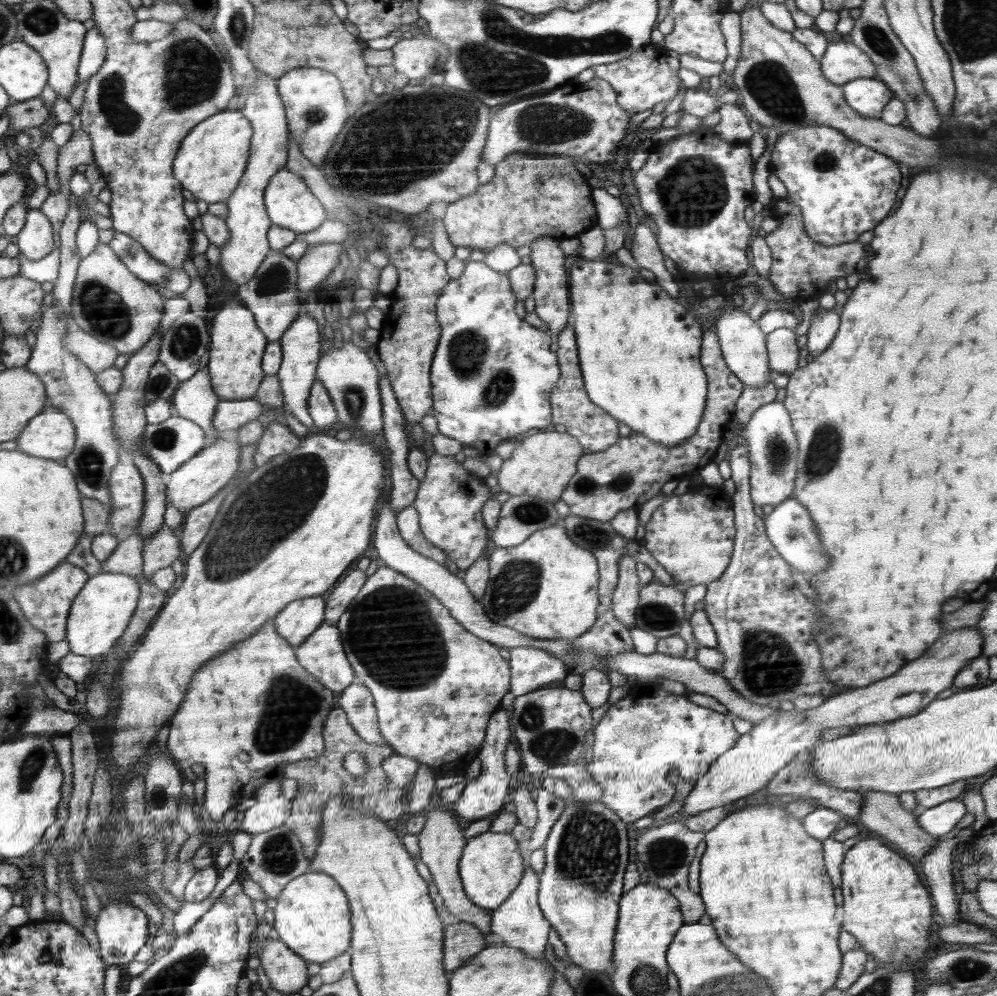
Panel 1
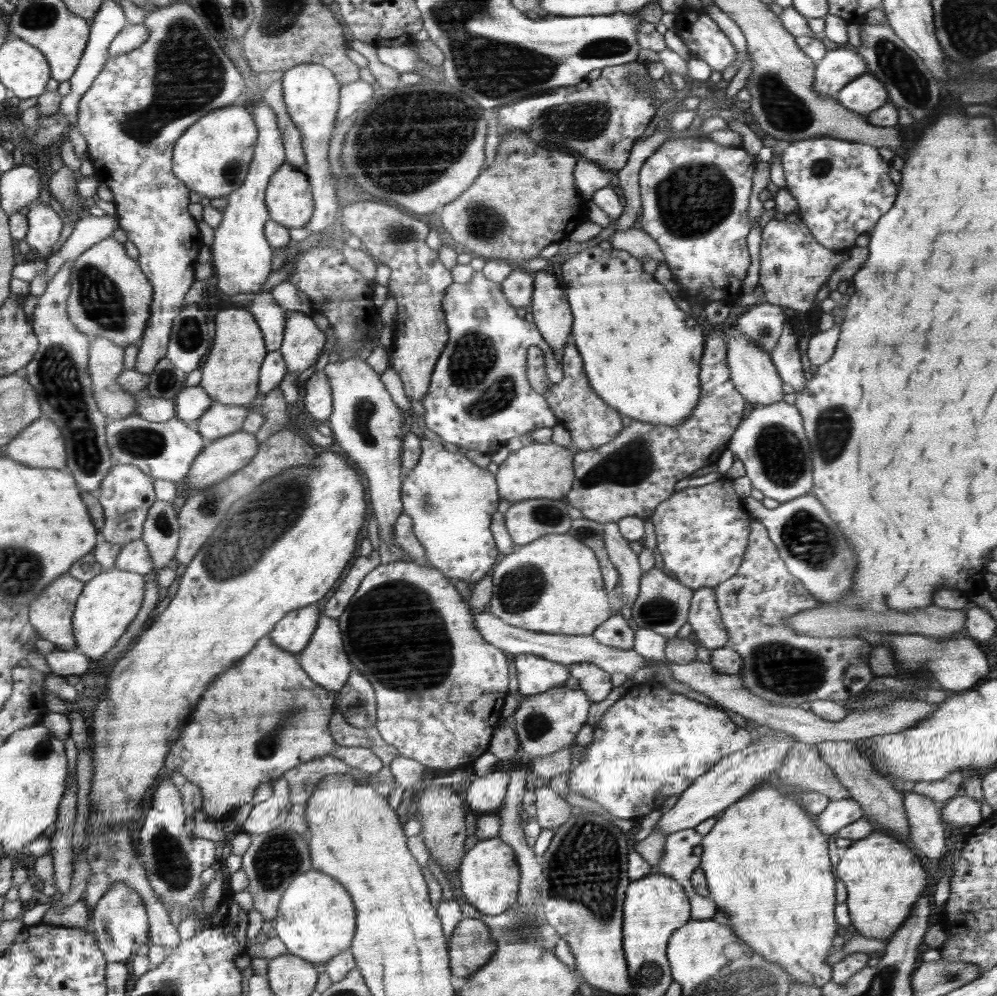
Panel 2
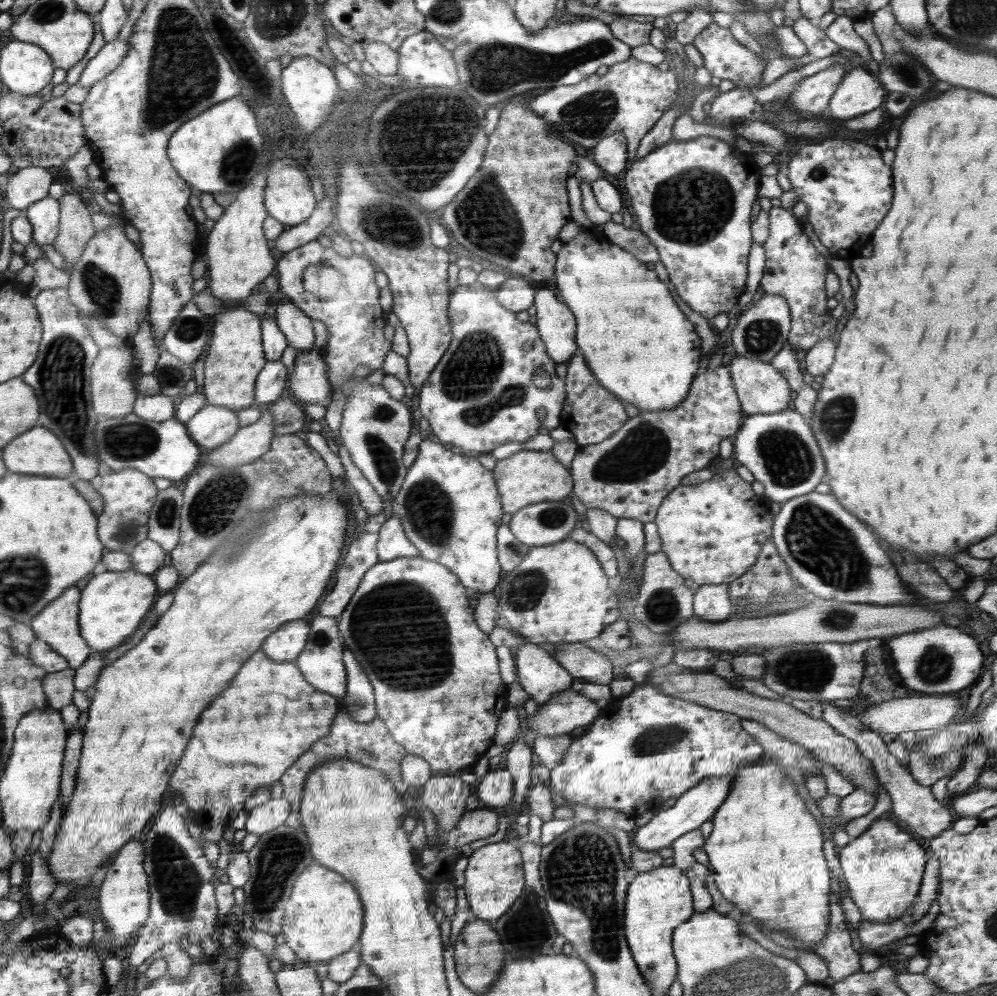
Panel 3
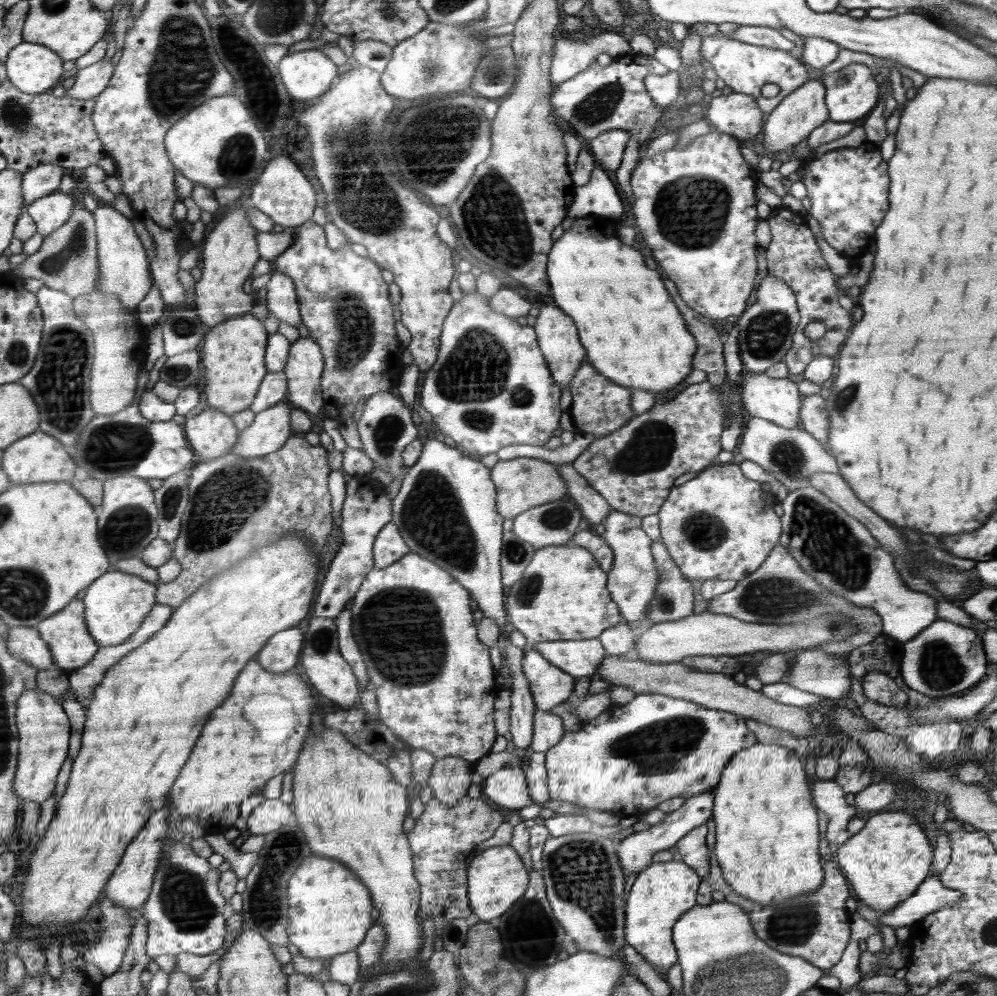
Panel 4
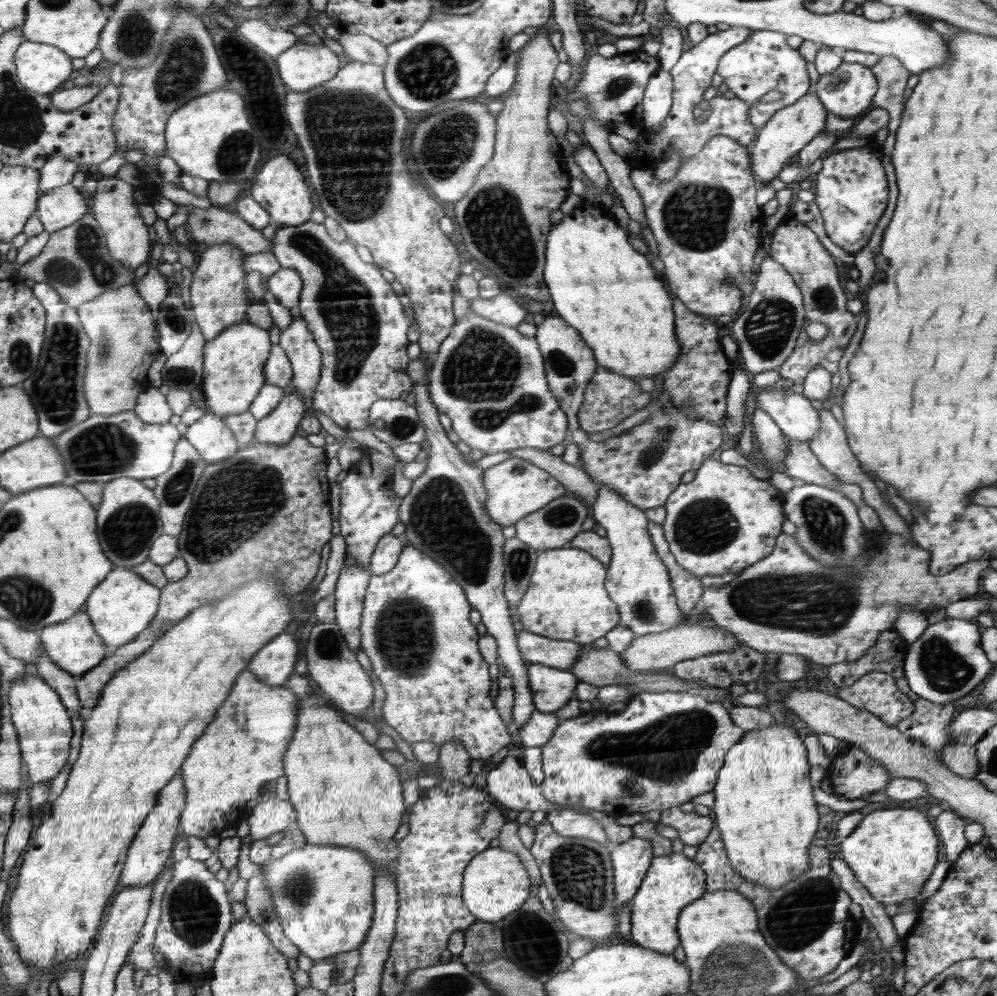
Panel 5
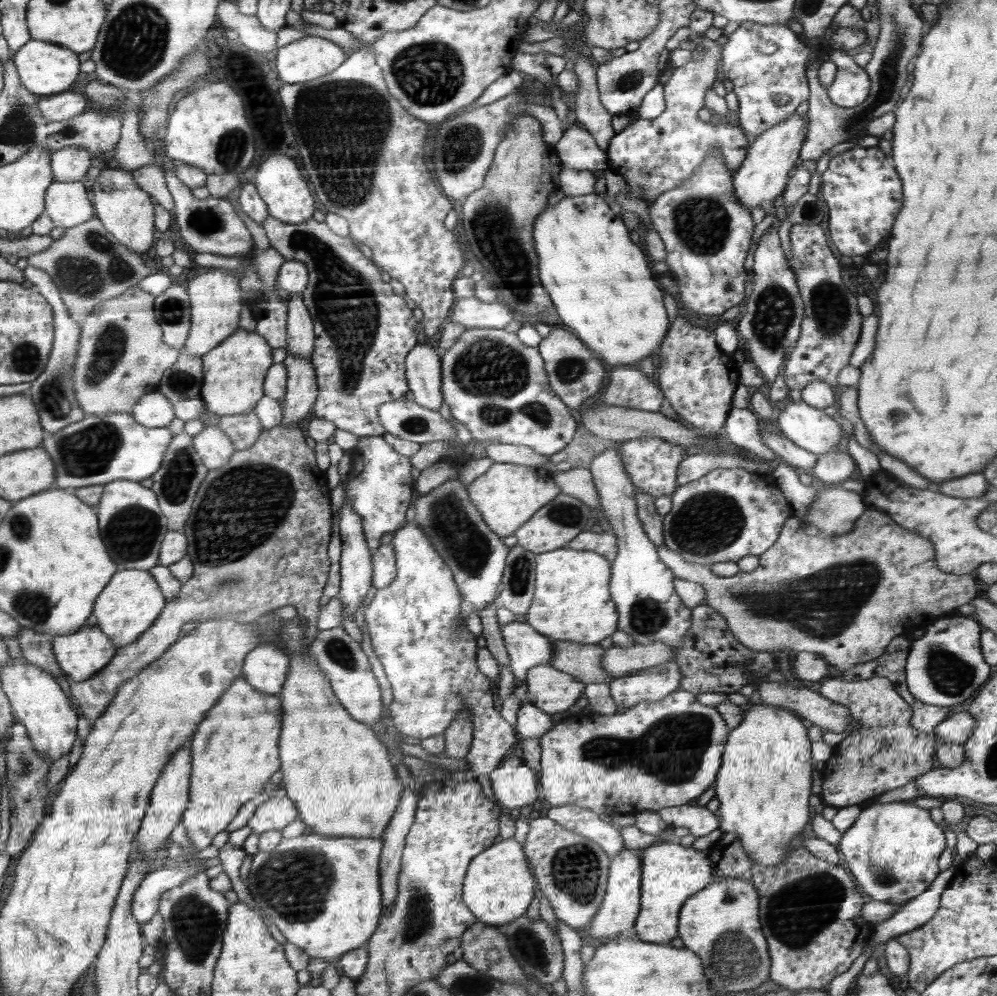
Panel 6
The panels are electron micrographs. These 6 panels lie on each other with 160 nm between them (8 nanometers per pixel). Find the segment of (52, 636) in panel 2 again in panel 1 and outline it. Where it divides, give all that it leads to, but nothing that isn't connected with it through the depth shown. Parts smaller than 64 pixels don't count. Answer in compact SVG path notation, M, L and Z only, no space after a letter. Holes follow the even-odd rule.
M68 560L58 565L49 575L42 576L29 584L12 590L25 614L26 621L34 628L41 629L53 642L60 642L66 636L67 619L75 596L82 590L84 584L90 580L90 574L82 567L70 564Z

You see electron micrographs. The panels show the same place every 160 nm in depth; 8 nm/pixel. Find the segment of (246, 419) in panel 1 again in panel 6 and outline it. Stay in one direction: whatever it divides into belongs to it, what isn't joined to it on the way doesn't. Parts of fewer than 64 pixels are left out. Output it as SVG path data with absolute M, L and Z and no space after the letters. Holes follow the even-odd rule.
M216 425L205 426L193 438L193 447L208 470L224 467L232 458L236 446L230 436Z

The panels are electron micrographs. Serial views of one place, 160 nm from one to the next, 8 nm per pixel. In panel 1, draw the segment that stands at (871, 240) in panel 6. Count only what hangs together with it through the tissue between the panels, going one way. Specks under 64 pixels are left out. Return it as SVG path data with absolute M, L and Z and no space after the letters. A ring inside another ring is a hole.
M812 125L778 136L772 150L769 171L776 174L787 190L786 200L800 207L806 234L824 246L856 241L856 238L872 230L880 220L888 216L896 202L896 190L900 188L902 174L896 162L884 153L872 150L853 138L848 138L841 130L829 125Z

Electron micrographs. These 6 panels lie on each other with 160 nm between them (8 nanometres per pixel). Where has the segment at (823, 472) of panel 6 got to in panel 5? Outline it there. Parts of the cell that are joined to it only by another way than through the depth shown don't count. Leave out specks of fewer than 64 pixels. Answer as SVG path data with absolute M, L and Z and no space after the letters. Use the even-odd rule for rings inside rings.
M823 408L818 412L820 415L821 427L818 434L816 434L816 436L808 443L812 452L818 457L820 464L822 464L826 470L829 470L832 474L838 476L839 480L842 480L845 483L858 484L862 489L864 502L866 502L868 506L874 508L878 513L879 519L885 527L885 531L902 535L910 541L910 544L916 546L916 542L913 542L912 533L906 520L902 518L892 506L886 504L882 497L883 494L881 494L878 487L876 487L876 483L874 483L874 481L861 469L861 462L851 451L847 441L846 431L842 425L840 425L830 410Z

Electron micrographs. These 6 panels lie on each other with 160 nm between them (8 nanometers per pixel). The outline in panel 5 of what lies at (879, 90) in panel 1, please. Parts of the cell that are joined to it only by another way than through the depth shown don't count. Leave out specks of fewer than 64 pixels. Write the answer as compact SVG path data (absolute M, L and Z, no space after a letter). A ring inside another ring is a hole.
M843 62L832 73L821 75L816 87L822 104L834 115L842 119L852 118L852 116L858 118L860 112L864 112L868 106L873 106L872 96L876 94L876 74L870 72L870 68L866 68L865 65Z

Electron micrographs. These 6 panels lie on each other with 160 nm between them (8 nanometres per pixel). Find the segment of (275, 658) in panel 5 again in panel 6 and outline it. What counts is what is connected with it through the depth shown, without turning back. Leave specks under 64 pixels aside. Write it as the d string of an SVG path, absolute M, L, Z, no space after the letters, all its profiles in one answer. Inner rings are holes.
M273 642L258 646L246 655L241 676L259 692L270 695L279 695L282 691L282 684L288 682L290 666L291 662L288 660L288 656L282 652L282 646L280 643Z

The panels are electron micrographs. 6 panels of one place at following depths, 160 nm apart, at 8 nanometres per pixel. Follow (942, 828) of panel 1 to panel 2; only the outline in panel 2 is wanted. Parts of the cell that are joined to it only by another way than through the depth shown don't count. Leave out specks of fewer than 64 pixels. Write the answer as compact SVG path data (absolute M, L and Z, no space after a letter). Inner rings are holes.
M962 793L956 795L940 808L942 823L950 830L958 830L966 824L975 827L980 820L981 803Z

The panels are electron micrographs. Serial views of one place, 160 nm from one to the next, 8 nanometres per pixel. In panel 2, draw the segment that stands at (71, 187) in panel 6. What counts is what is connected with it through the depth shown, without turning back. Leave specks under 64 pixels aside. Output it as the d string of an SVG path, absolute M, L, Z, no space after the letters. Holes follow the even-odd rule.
M36 202L25 216L29 227L22 241L24 250L34 250L42 257L52 254L52 246L56 244L64 223L60 216L51 208Z

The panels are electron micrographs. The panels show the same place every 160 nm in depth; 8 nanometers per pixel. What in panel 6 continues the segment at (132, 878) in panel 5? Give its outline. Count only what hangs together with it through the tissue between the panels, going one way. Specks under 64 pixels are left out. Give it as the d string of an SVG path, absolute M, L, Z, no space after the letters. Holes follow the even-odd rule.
M186 744L186 748L178 750L178 756L172 758L170 766L164 768L162 776L157 780L157 784L153 788L150 806L145 812L144 823L142 824L142 832L138 833L138 850L145 856L152 856L154 848L160 848L160 844L170 836L170 832L178 826L178 820L183 818L186 807L189 804L189 783L192 780L192 762L190 762L190 748Z

